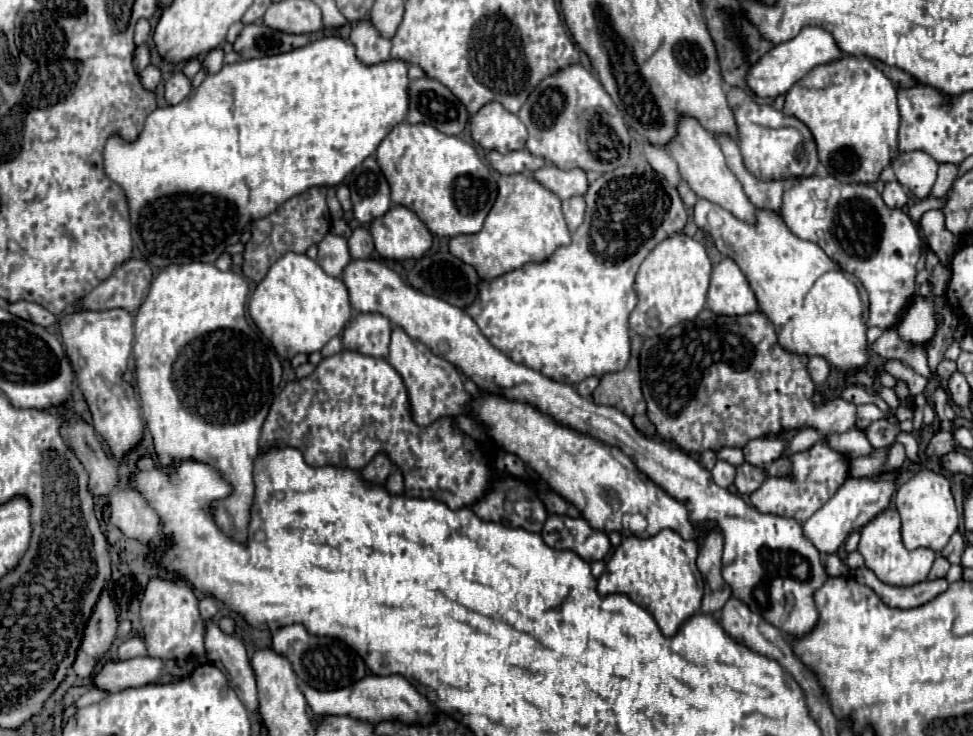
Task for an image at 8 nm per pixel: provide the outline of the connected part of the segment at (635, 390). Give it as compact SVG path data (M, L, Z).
M633 334L629 366L621 372L605 374L601 378L601 384L593 392L593 402L621 410L625 416L631 418L631 422L637 426L641 434L645 434L647 438L655 438L655 426L647 418L647 406L641 394L639 350L641 350L641 338Z

